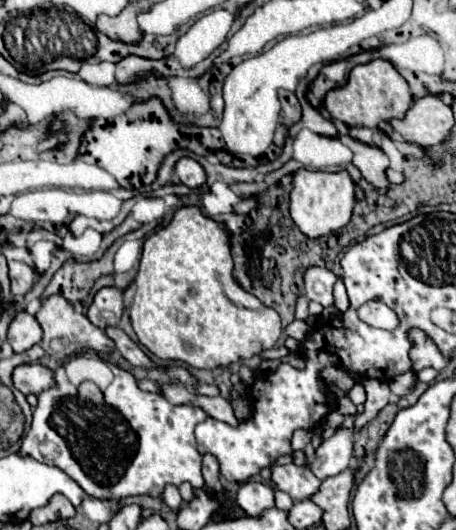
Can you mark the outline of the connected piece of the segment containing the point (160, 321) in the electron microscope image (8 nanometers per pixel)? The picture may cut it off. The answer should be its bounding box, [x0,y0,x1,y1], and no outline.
[130,207,282,369]

